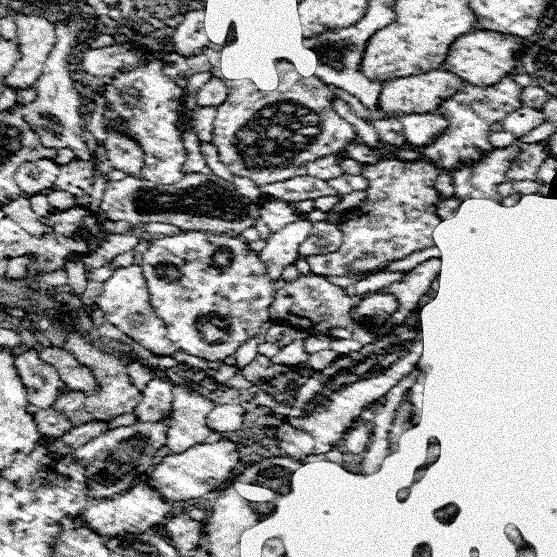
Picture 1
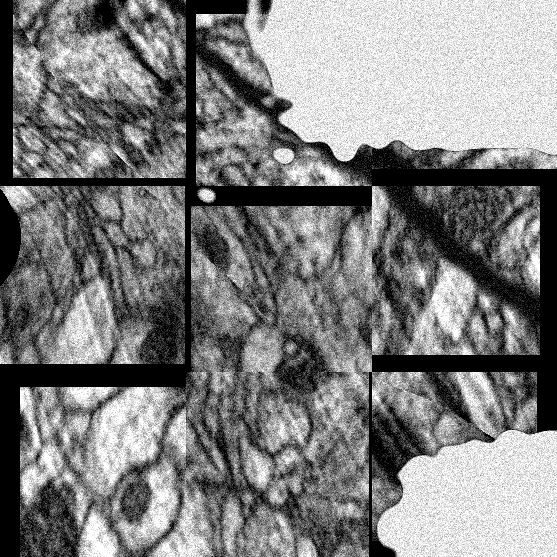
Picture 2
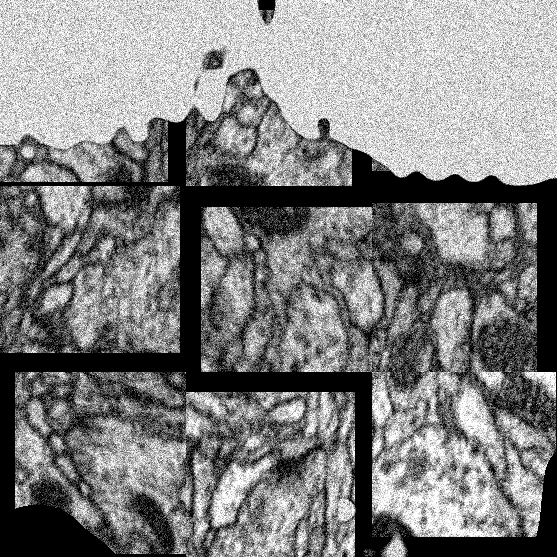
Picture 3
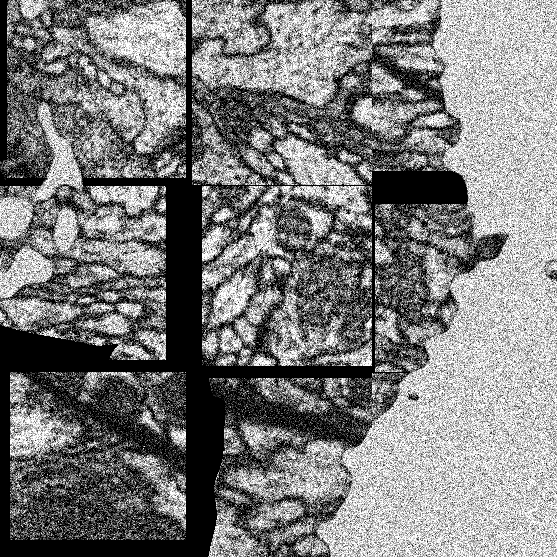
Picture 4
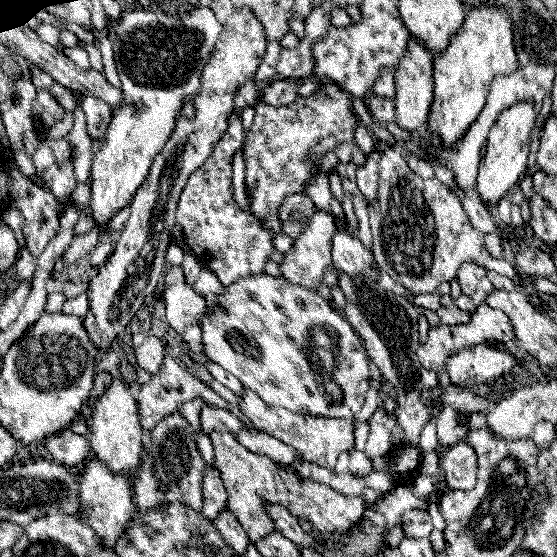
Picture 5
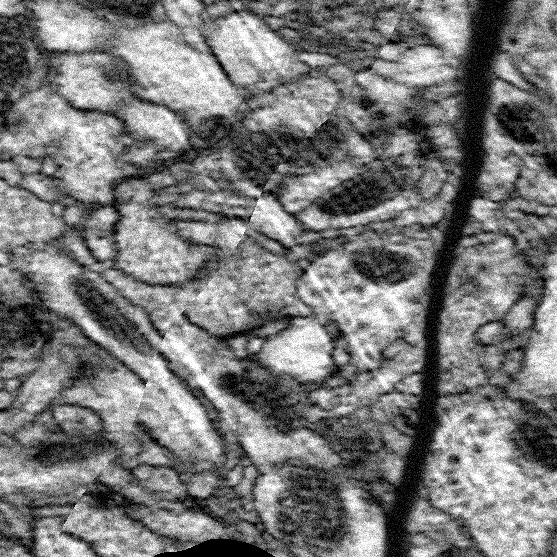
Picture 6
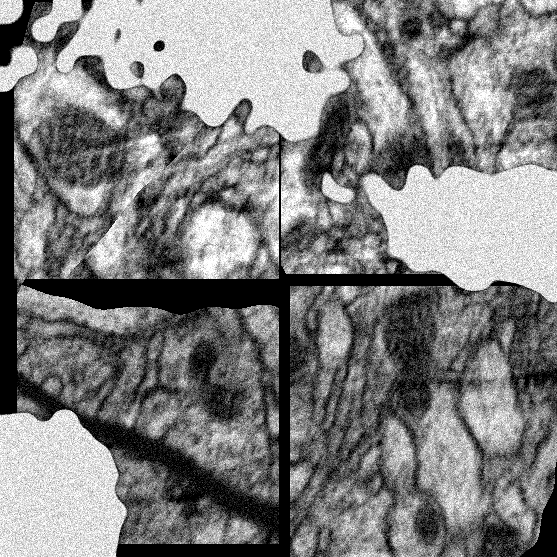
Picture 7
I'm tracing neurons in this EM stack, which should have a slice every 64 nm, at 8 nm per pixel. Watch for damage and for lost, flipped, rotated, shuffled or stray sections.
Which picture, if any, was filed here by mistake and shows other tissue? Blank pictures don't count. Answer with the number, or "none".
4

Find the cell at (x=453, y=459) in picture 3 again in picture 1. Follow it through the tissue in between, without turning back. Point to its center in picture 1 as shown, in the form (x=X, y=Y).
(x=10, y=536)

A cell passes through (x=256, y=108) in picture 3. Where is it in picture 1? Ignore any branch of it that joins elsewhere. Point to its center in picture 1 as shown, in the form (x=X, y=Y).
(x=451, y=211)

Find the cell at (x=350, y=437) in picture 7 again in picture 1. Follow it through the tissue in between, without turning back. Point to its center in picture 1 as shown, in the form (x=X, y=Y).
(x=361, y=154)

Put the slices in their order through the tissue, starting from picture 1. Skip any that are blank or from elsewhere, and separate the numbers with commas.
1, 5, 6, 7, 2, 3

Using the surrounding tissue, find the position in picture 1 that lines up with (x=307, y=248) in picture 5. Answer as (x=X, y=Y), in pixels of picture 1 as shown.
(x=292, y=246)

